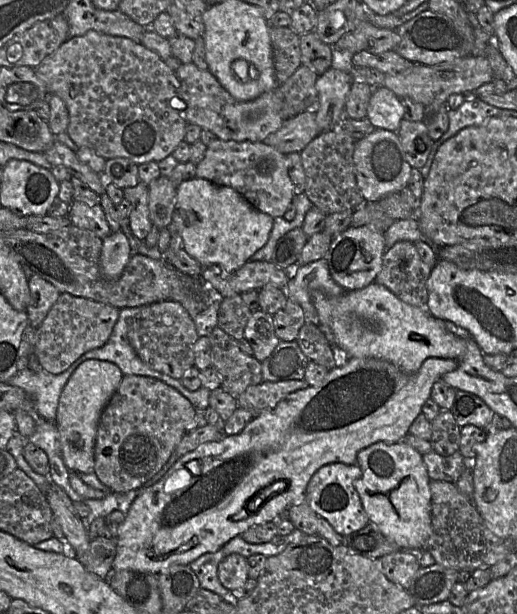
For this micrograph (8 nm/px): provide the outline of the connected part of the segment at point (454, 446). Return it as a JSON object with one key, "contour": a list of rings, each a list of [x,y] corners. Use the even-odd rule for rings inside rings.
{"contour":[[[441,410],[431,422],[430,443],[435,452],[450,456],[458,451],[461,427],[456,423],[450,410]]]}

